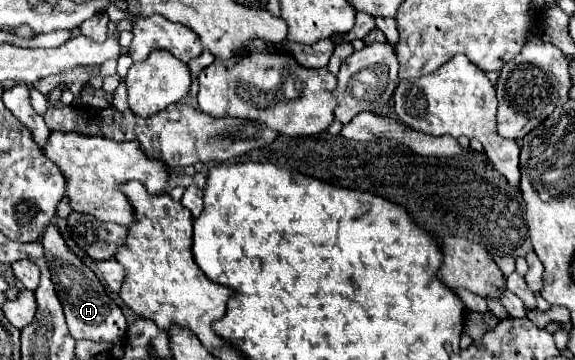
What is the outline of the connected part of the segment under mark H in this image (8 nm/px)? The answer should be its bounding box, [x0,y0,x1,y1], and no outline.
[41,224,127,342]

